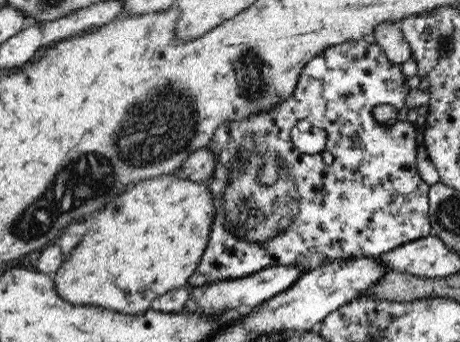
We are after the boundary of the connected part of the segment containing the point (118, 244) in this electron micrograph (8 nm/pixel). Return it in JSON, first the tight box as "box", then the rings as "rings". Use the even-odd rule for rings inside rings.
{"box":[50,174,217,315],"rings":[[[174,174],[160,175],[159,177],[138,181],[127,187],[115,200],[107,203],[102,210],[95,211],[88,217],[87,223],[89,228],[84,233],[82,240],[70,250],[68,256],[63,256],[58,270],[52,272],[52,275],[50,275],[52,287],[54,287],[56,295],[58,295],[60,299],[70,303],[70,305],[100,307],[118,313],[139,315],[140,313],[150,310],[152,301],[156,300],[159,296],[175,288],[186,286],[192,273],[196,270],[196,266],[198,266],[198,263],[202,260],[204,250],[208,244],[211,225],[216,223],[216,219],[217,215],[214,214],[212,198],[208,192],[208,185],[206,185],[206,182],[198,183],[196,181],[176,177]]]}

